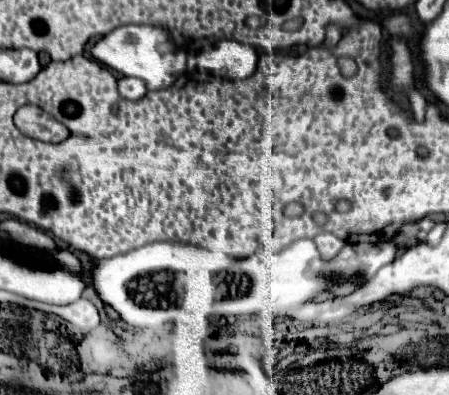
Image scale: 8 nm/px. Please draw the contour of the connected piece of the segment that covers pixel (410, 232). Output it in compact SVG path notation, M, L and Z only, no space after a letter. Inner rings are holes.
M405 222L405 226L401 226L401 230L397 232L397 236L403 236L405 238L405 242L403 244L399 244L395 238L391 240L397 248L411 248L411 246L415 246L415 244L419 244L419 238L417 238L417 232L419 232L419 222Z

